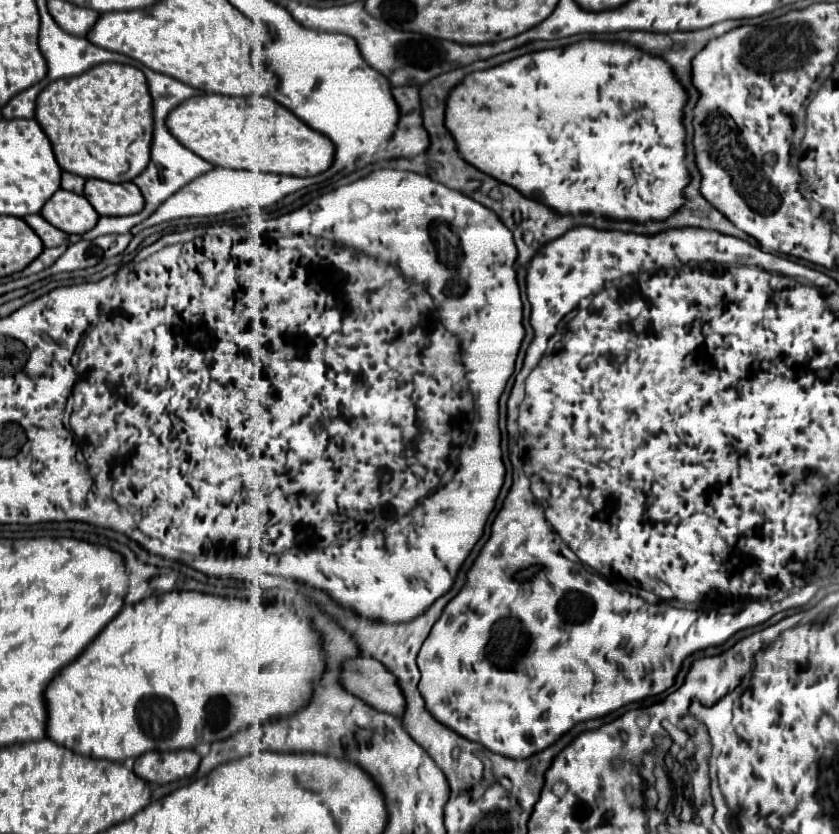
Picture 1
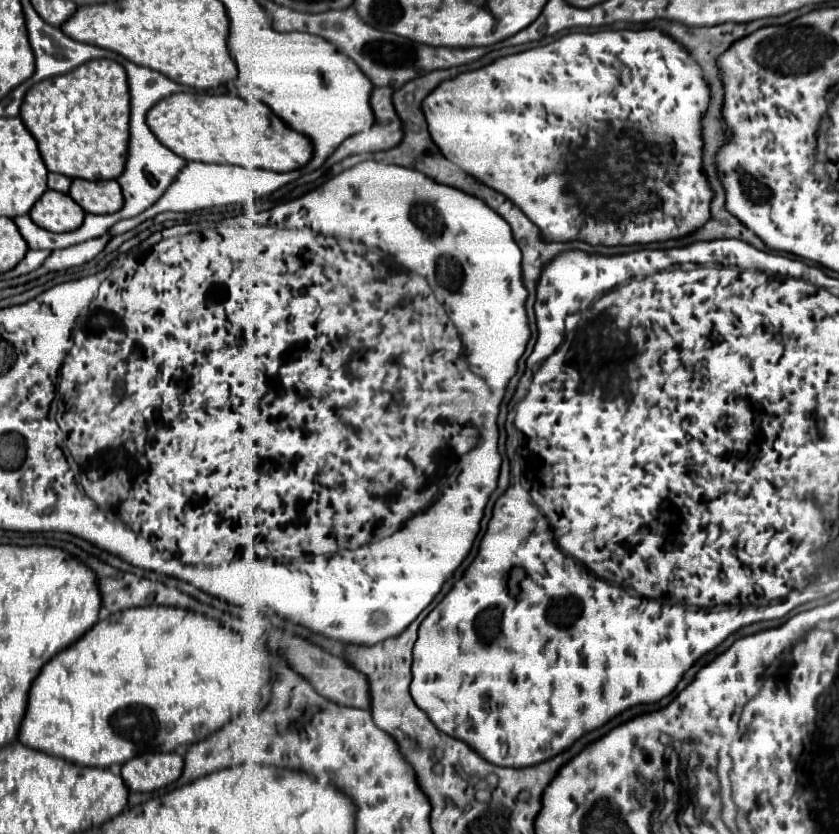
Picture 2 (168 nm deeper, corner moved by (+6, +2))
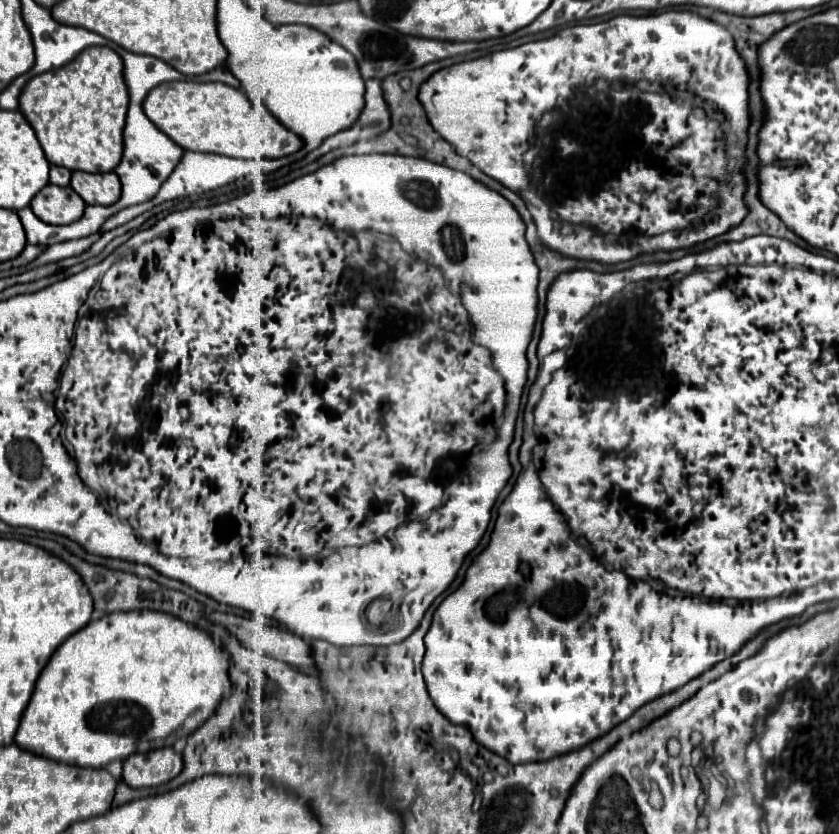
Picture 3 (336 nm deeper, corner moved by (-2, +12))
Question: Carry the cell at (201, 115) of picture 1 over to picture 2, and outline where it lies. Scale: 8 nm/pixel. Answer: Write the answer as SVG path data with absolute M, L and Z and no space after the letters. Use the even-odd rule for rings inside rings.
M172 94L148 110L146 124L166 148L172 148L174 154L188 162L238 164L244 168L290 172L302 168L312 158L308 138L290 130L262 102L248 102L232 94Z

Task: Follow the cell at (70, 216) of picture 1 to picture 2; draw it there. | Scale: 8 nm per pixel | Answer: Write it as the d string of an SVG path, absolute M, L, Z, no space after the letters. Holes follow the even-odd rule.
M46 190L42 198L36 200L28 216L34 224L50 232L70 232L82 224L86 214L68 194Z

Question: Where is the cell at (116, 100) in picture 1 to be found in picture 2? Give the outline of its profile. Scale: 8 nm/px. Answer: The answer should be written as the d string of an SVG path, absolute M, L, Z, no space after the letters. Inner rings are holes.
M88 60L68 74L42 80L34 84L22 106L20 118L28 132L38 142L42 160L50 172L68 178L84 180L114 180L122 174L128 154L128 122L130 122L130 94L124 68L114 60Z

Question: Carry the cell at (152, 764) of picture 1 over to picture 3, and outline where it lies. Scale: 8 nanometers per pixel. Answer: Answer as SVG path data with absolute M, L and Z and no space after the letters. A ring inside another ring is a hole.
M160 748L148 754L132 754L124 760L122 780L132 788L148 788L170 782L184 766L182 754L174 748Z

